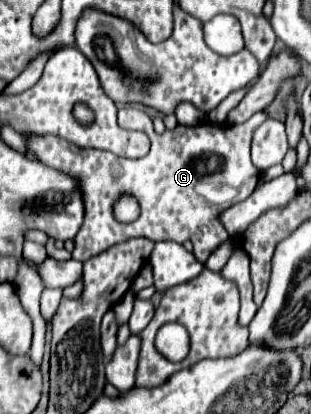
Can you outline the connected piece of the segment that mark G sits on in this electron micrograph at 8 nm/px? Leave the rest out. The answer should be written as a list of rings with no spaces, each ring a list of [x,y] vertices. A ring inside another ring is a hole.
[[[130,107],[122,109],[122,113],[130,113],[136,129],[146,129],[152,143],[146,157],[124,159],[108,151],[80,149],[58,137],[36,137],[36,141],[28,141],[30,151],[38,161],[80,181],[86,217],[74,237],[72,259],[86,261],[130,237],[148,237],[152,241],[192,241],[196,259],[206,263],[210,253],[228,239],[228,233],[224,233],[224,227],[216,221],[218,213],[250,197],[258,185],[260,171],[250,161],[250,143],[254,131],[268,119],[268,115],[260,111],[246,123],[224,127],[212,127],[208,123],[198,127],[178,125],[174,131],[158,135],[152,127],[152,119],[144,111]],[[118,193],[132,193],[140,201],[142,213],[134,223],[124,225],[114,219],[112,205]]]

